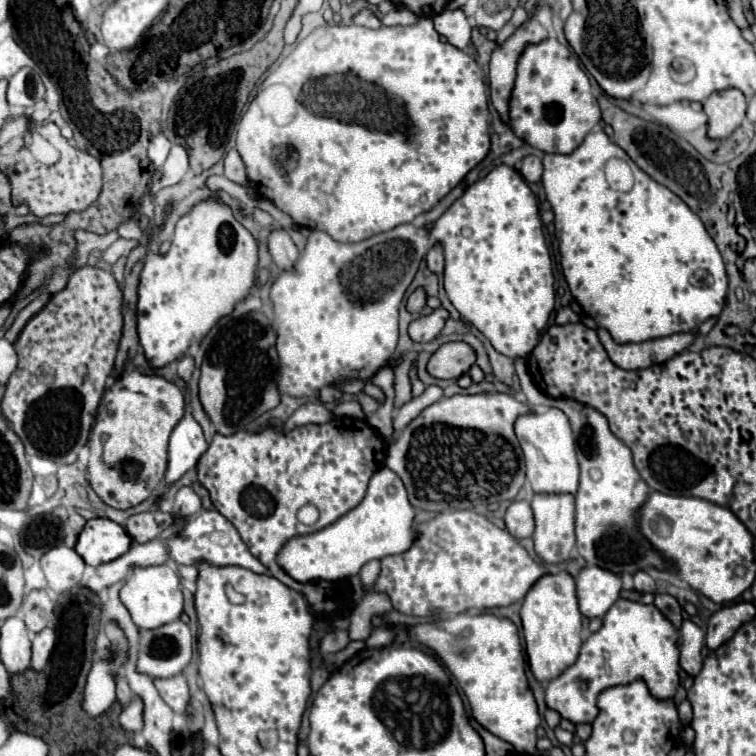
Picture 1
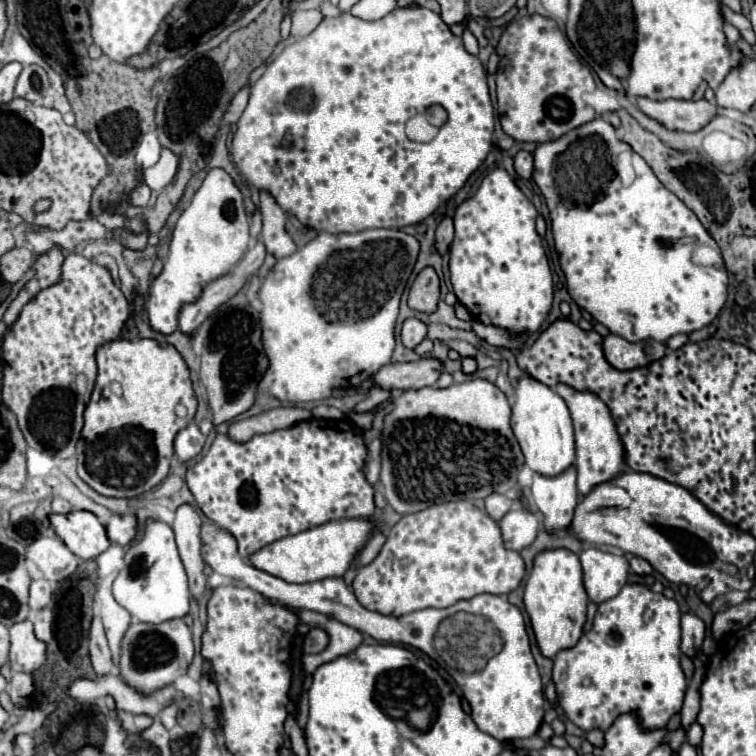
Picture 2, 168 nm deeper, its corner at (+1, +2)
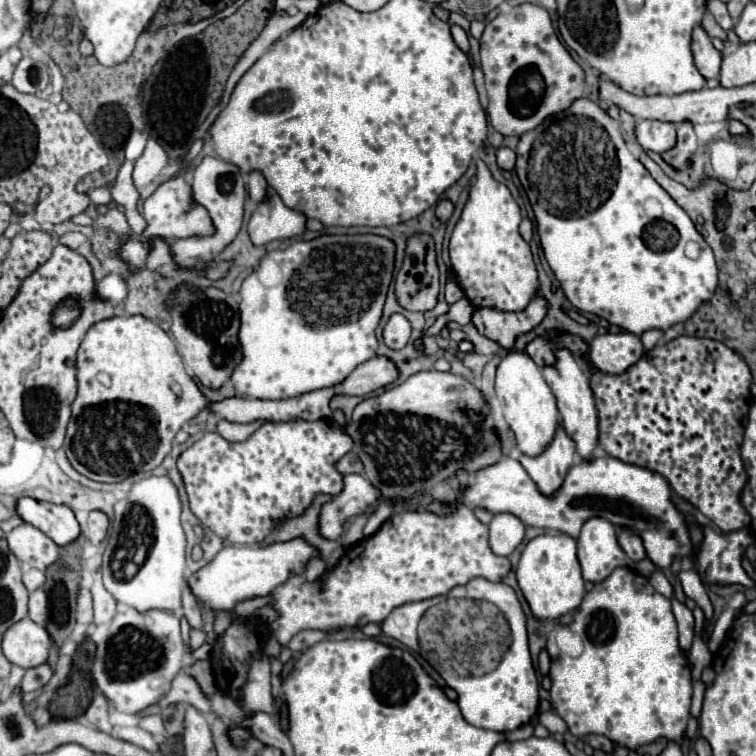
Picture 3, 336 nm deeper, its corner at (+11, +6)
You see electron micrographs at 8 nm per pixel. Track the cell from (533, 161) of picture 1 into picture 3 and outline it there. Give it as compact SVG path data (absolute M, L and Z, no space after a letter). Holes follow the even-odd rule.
M498 148L498 166L504 171L514 170L516 166L516 152L510 148Z

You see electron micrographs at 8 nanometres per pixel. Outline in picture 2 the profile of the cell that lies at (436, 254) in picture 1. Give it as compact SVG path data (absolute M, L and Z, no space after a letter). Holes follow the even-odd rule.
M444 216L438 224L438 230L436 230L436 248L440 254L446 254L450 244L452 244L452 238L454 238L454 222L452 222L452 216Z

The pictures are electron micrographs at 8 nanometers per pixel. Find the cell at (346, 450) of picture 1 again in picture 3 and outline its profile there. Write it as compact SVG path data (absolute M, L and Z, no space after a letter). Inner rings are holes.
M324 418L324 420L316 420L316 422L308 422L308 420L290 420L290 422L264 422L248 440L244 442L228 442L224 440L220 434L216 432L206 432L198 442L194 442L190 448L186 448L180 458L178 458L178 470L182 474L182 482L186 486L186 494L188 494L188 502L190 502L190 510L192 514L212 532L216 532L220 538L224 538L228 544L260 544L264 542L268 536L272 536L278 528L280 522L302 516L314 502L314 498L318 494L340 494L340 486L344 486L344 476L336 470L336 462L348 454L354 448L352 438L344 432L344 428L340 424L336 424L332 418Z

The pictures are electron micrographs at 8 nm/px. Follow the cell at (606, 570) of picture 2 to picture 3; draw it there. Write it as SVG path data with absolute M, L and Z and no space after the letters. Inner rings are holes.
M590 518L578 538L578 562L586 582L602 582L614 568L626 566L628 558L618 544L616 528L604 518Z

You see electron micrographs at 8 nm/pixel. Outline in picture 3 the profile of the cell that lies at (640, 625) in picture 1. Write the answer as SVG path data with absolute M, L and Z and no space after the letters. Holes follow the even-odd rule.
M616 568L606 580L594 584L594 588L584 596L584 602L574 612L570 630L580 634L584 642L584 652L578 658L558 650L556 640L548 638L546 642L552 680L550 698L558 716L568 724L568 730L574 736L602 734L628 750L636 750L638 746L650 744L662 736L682 744L686 722L690 718L692 676L688 662L678 648L678 632L670 600L656 592L648 578L632 572L630 568Z

